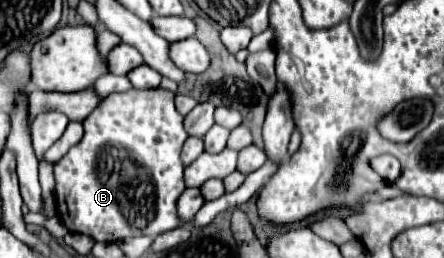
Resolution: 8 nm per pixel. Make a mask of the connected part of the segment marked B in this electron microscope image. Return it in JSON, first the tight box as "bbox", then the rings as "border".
{"bbox":[54,88,188,242],"border":[[[154,88],[154,90],[128,90],[128,92],[122,92],[122,94],[106,96],[102,100],[102,106],[98,106],[98,110],[94,110],[94,114],[90,114],[90,118],[86,118],[82,142],[78,142],[78,146],[72,146],[68,150],[68,154],[54,164],[56,210],[60,214],[60,220],[64,222],[64,226],[70,232],[80,232],[80,234],[86,234],[86,236],[102,236],[102,238],[94,238],[96,242],[118,242],[118,240],[124,240],[124,238],[130,238],[130,236],[158,236],[162,232],[184,226],[182,218],[178,216],[176,202],[178,202],[180,194],[186,190],[184,164],[182,164],[182,158],[180,158],[180,152],[182,152],[186,138],[188,138],[188,132],[184,130],[184,116],[176,112],[172,92],[166,92],[162,88]]]}

